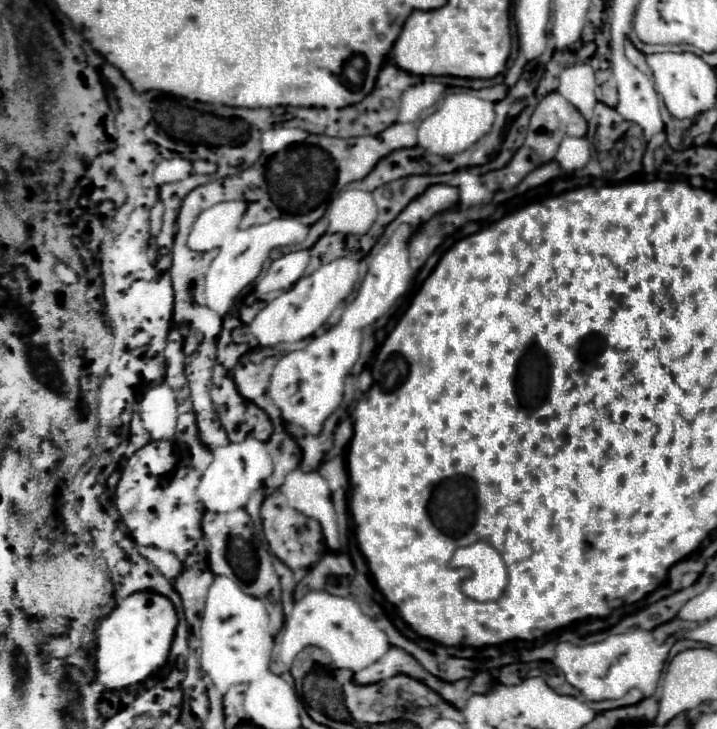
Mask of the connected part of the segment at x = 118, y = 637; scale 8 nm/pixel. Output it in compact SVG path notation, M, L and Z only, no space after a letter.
M144 590L122 598L96 630L98 682L110 690L124 690L155 673L167 661L176 622L176 610L170 598L158 592Z

